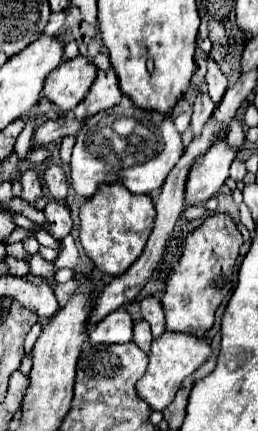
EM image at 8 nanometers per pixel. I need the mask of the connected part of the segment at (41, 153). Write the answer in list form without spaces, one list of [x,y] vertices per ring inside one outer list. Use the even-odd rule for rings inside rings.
[[[36,146],[36,150],[32,148],[30,154],[26,156],[26,162],[32,165],[35,163],[44,163],[46,160],[50,160],[50,152],[46,148],[40,148],[40,146]]]

